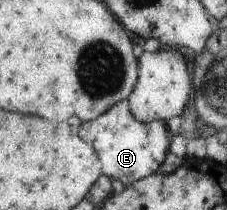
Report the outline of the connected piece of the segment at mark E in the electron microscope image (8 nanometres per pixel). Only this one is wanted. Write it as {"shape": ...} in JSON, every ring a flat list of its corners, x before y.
{"shape":[[127,99,118,101,97,119,81,124,79,133,85,142,95,145,99,149,99,157,103,157,103,171,111,179,119,179,123,185,128,186,134,181,143,179,145,176,155,174,157,167,167,157,169,147,169,131,163,121,140,122,131,113]]}

